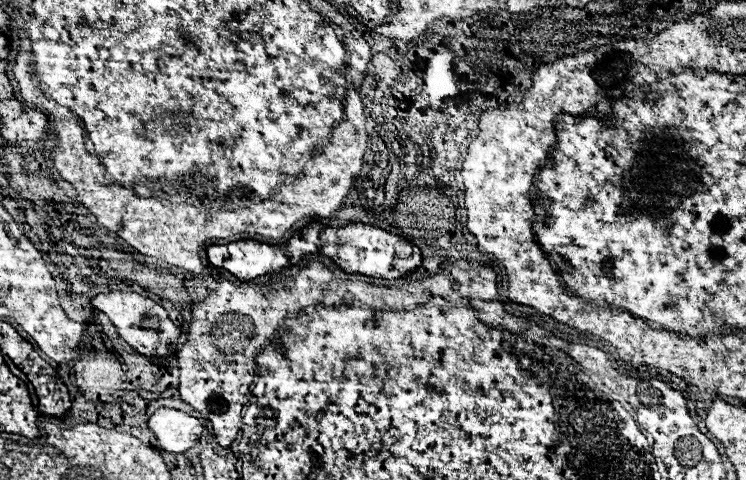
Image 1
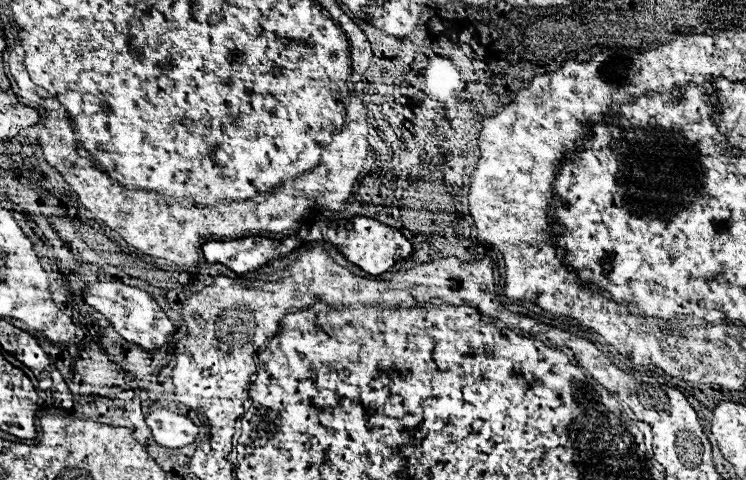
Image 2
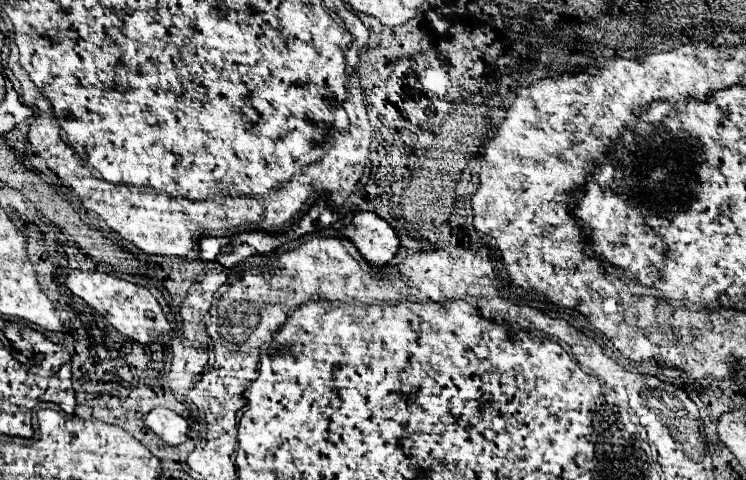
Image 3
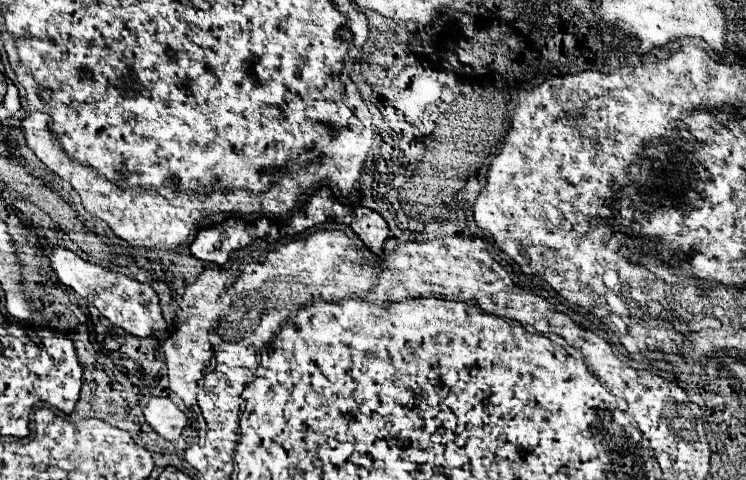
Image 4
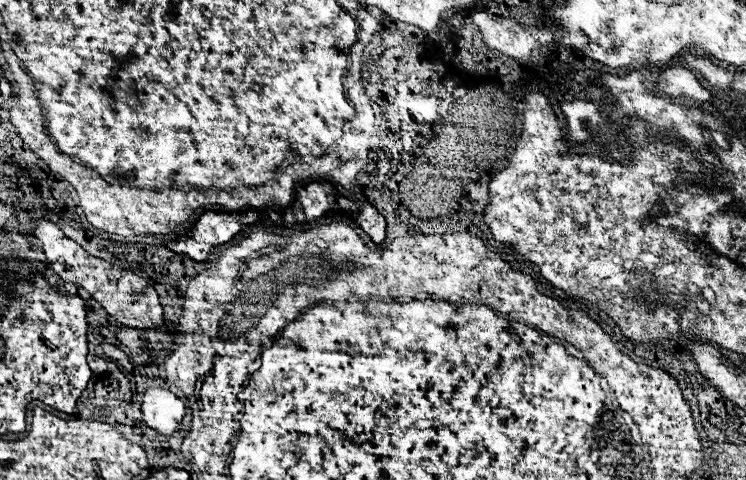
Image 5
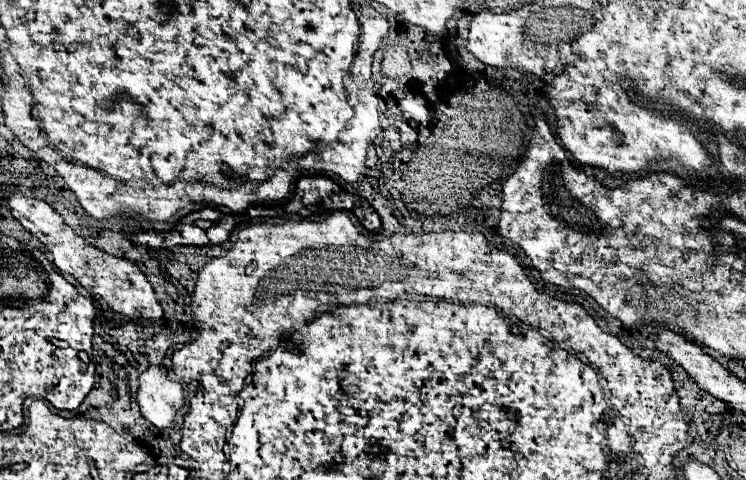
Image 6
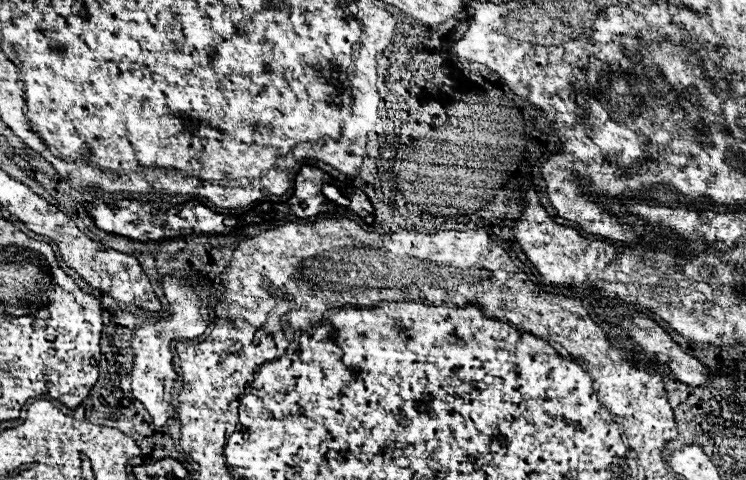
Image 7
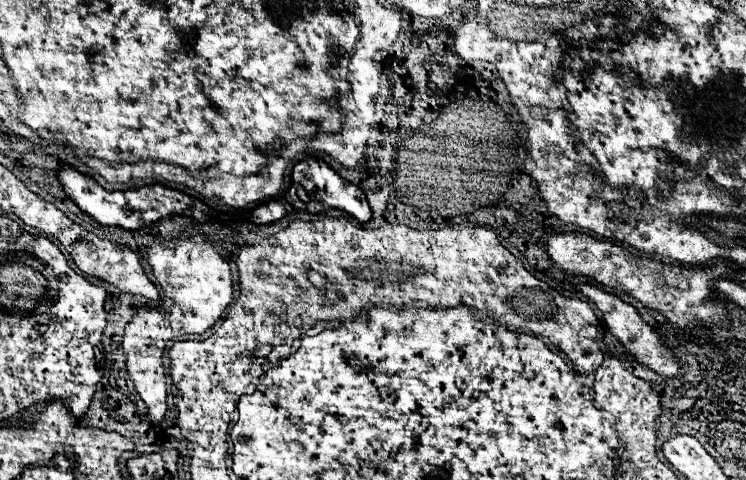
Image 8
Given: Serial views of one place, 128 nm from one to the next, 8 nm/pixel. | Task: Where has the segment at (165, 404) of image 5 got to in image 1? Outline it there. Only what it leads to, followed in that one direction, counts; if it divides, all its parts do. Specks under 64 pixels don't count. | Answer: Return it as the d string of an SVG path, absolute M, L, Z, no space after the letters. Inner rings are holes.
M158 408L150 416L148 426L158 438L162 450L172 454L182 454L194 448L202 436L202 424L194 416L174 408Z

